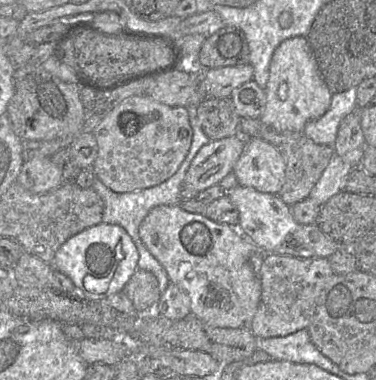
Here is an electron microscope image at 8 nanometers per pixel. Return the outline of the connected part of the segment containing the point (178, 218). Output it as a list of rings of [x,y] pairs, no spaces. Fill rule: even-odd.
[[[178,205],[153,208],[139,227],[139,236],[149,252],[164,267],[171,283],[190,298],[191,315],[216,328],[247,328],[257,312],[262,286],[259,271],[265,253],[237,228],[189,213]]]

